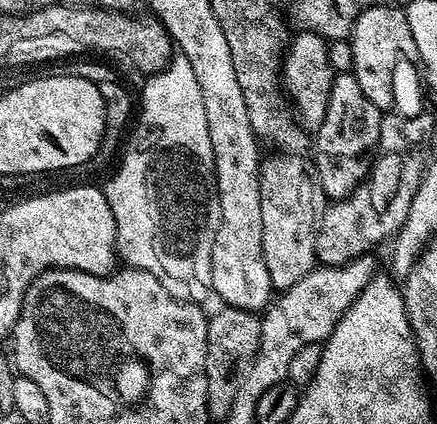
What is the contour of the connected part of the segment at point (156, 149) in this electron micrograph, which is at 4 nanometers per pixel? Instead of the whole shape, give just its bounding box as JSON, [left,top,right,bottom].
[105,55,221,311]

